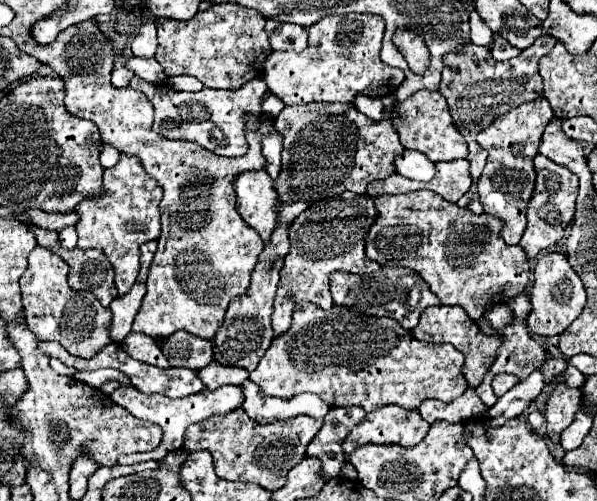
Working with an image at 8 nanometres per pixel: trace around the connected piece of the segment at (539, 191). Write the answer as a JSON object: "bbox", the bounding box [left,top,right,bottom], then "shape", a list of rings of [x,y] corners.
{"bbox":[519,155,579,259],"shape":[[[537,155],[533,159],[533,163],[535,163],[535,173],[537,173],[535,191],[533,191],[531,201],[527,203],[527,229],[519,243],[525,249],[529,259],[535,259],[537,251],[553,247],[565,235],[567,225],[573,221],[575,199],[579,193],[577,175],[573,175],[567,167],[557,165],[555,161],[543,157],[543,155]]]}

